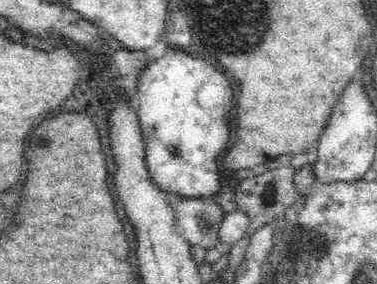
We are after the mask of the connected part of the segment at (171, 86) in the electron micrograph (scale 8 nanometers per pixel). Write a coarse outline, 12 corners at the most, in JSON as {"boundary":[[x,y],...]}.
{"boundary":[[189,53],[137,79],[149,177],[213,198],[233,91]]}

